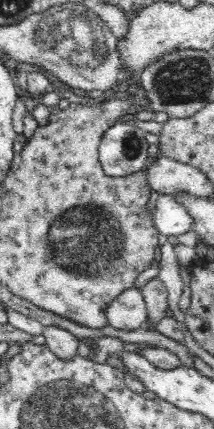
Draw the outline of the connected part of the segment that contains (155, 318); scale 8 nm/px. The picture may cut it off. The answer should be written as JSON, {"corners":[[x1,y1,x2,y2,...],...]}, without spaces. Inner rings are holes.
{"corners":[[158,278,144,286,142,294,148,311,148,320,144,323,143,328,149,332,158,332,157,326,162,320,168,319,166,313,170,310,167,290]]}

